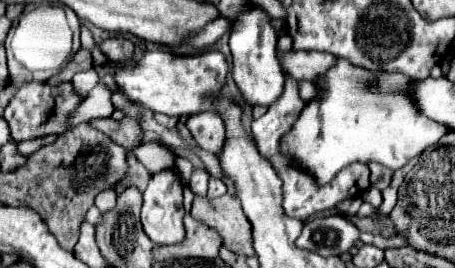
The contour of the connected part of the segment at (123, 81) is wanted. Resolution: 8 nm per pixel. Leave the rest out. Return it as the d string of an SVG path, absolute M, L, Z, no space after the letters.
M153 50L147 52L145 58L135 66L117 68L115 82L133 102L141 102L153 112L161 112L169 116L187 116L213 108L215 96L219 96L219 92L227 84L227 74L229 74L229 62L223 56L223 52L185 56L185 54Z

